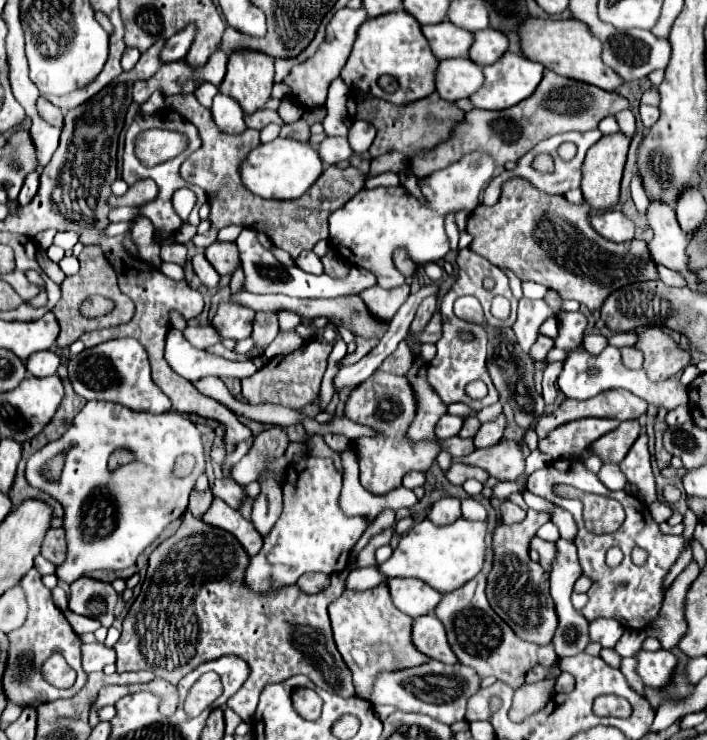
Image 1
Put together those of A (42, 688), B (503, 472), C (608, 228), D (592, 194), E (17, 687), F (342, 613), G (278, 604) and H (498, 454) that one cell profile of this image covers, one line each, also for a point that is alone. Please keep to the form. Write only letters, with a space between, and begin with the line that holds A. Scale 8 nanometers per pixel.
A E
B H
C
D
F
G

